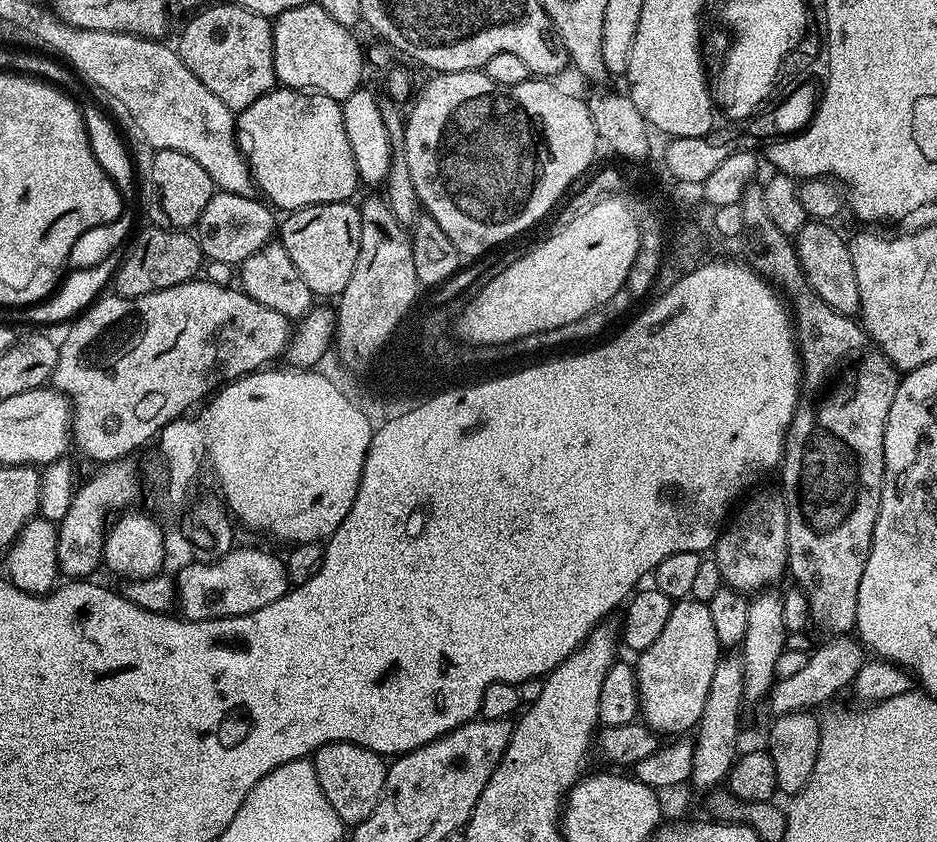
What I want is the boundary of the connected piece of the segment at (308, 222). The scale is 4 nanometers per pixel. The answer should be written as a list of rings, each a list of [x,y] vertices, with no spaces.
[[[330,202],[299,208],[297,212],[287,213],[278,228],[279,243],[284,245],[286,254],[290,254],[290,262],[302,274],[302,282],[310,286],[313,297],[339,297],[346,290],[346,282],[350,282],[350,274],[354,274],[354,262],[358,262],[358,242],[360,241],[360,209],[352,202]]]

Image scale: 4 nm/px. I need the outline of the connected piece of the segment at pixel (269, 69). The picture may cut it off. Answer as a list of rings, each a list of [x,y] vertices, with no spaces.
[[[224,2],[213,8],[201,7],[192,18],[180,32],[178,51],[190,74],[194,74],[194,78],[198,78],[198,82],[218,98],[218,102],[239,114],[277,87],[273,21],[269,17]]]

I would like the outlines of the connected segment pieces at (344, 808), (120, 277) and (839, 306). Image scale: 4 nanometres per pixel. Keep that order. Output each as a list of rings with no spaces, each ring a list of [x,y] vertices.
[[[328,743],[313,753],[312,761],[322,792],[346,826],[361,824],[374,812],[385,788],[387,763],[383,757],[356,743]]]
[[[167,226],[159,227],[144,228],[131,237],[127,245],[128,253],[122,258],[119,257],[110,281],[111,291],[115,295],[125,296],[127,300],[138,298],[142,294],[185,284],[186,281],[195,280],[201,275],[200,263],[205,263],[206,257],[195,235]]]
[[[806,222],[794,237],[800,268],[806,274],[810,286],[834,310],[844,316],[855,317],[860,311],[858,278],[854,275],[854,258],[848,249],[848,240],[840,237],[828,222]]]

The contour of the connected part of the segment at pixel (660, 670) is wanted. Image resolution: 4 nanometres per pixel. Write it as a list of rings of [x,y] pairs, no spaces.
[[[702,600],[675,601],[662,634],[635,661],[636,681],[640,687],[640,716],[653,732],[684,734],[700,723],[702,706],[710,691],[710,678],[718,666],[722,649],[707,603]]]

